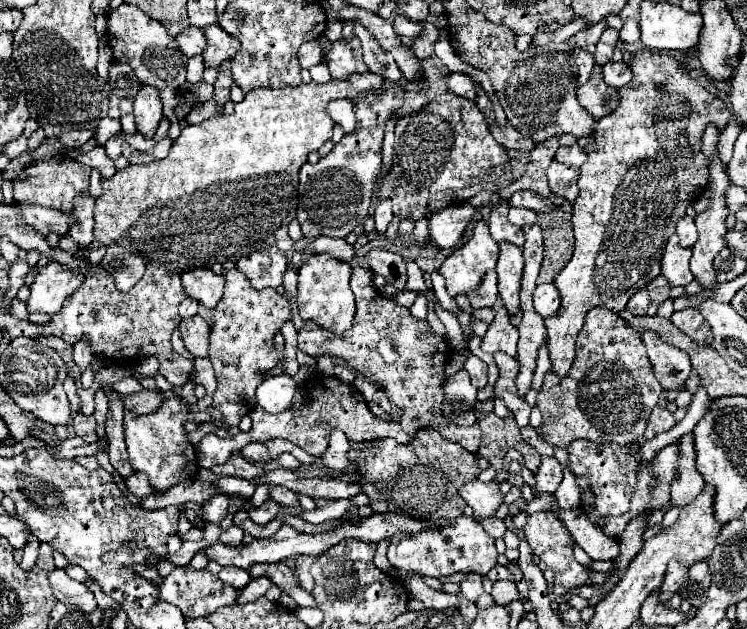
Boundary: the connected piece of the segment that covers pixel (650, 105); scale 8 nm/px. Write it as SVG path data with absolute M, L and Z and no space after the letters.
M638 50L634 52L630 68L634 78L630 80L630 84L618 90L618 110L600 118L596 124L596 150L580 168L580 194L572 202L570 222L574 234L574 252L568 264L554 276L554 284L558 286L562 296L562 306L556 316L546 318L544 322L548 328L552 370L558 376L566 376L566 372L570 370L576 336L584 324L588 310L604 306L608 310L620 312L634 292L662 274L662 248L666 248L668 238L676 232L676 222L684 216L688 204L692 206L708 184L708 162L700 154L702 132L710 122L718 124L718 128L724 130L730 118L724 100L712 94L704 84L700 84L676 56L666 52Z

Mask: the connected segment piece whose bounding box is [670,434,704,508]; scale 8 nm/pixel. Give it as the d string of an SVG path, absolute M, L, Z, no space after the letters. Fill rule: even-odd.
M684 434L680 440L678 472L676 472L676 480L672 482L672 498L670 498L672 508L688 506L702 492L704 480L694 464L696 464L696 452L694 452L692 434Z

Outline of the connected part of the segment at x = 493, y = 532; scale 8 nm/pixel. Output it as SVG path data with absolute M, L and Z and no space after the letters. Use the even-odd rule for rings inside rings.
M496 516L484 518L484 520L482 520L482 528L484 528L492 538L502 538L504 532L508 530L506 524L504 524L504 520L500 520L500 518L496 518Z

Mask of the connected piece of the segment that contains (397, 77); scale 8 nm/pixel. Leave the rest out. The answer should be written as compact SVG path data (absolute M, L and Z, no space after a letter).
M352 24L352 26L354 26L354 36L360 38L362 42L364 62L368 70L384 76L390 82L400 82L402 74L394 62L394 56L390 56L390 52L382 52L382 46L378 44L378 40L374 40L374 36L370 36L370 32L366 32L366 28L362 28L360 24Z

